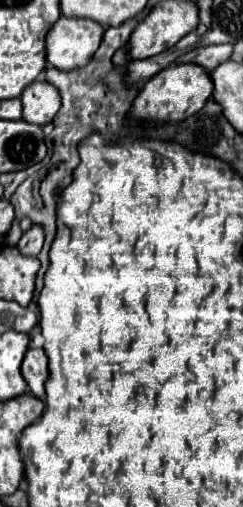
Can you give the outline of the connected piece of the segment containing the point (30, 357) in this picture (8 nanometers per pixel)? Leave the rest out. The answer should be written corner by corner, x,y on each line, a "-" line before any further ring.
28,348
28,352
24,354
24,360
22,360
22,376
24,376
30,392
34,396
38,396
40,400
44,400
46,398
44,384
48,378
48,358
42,348

